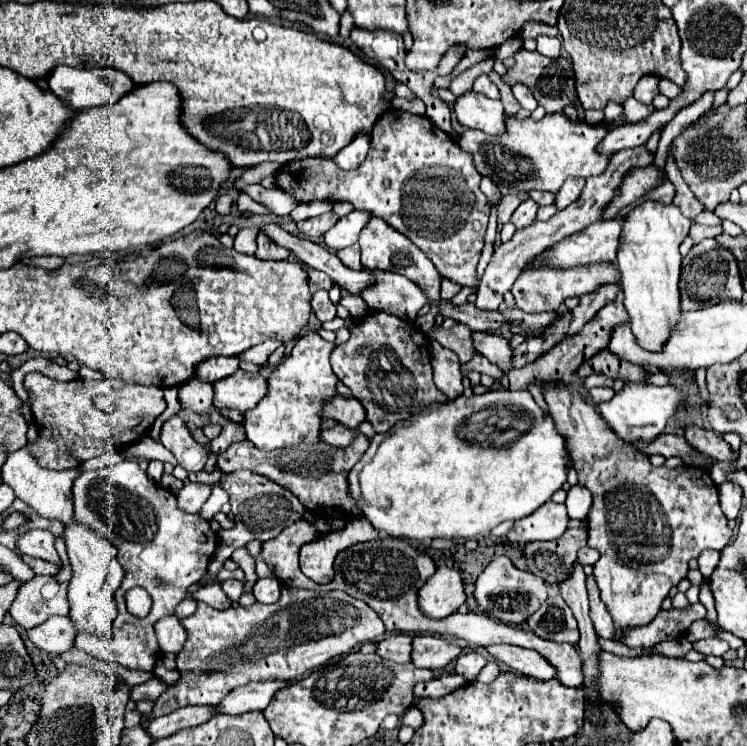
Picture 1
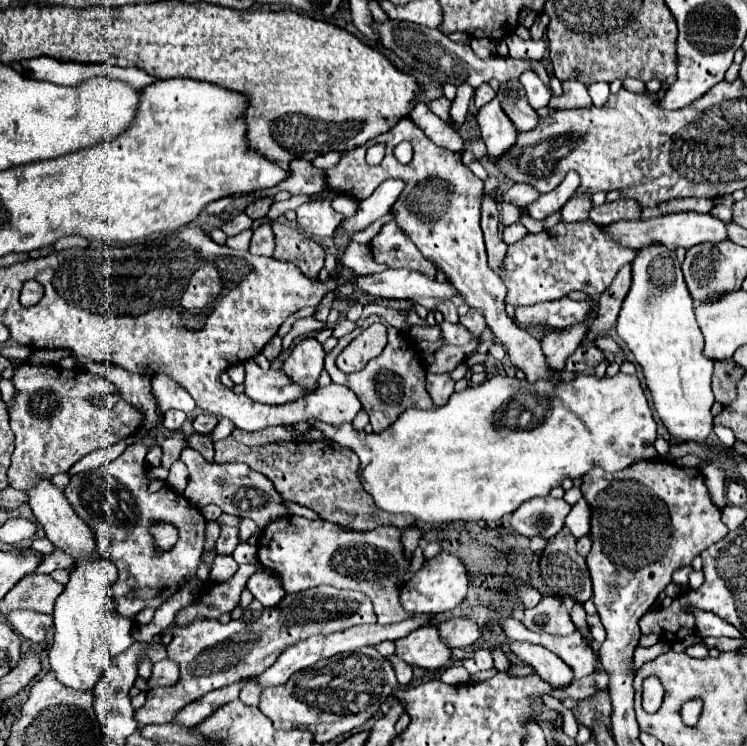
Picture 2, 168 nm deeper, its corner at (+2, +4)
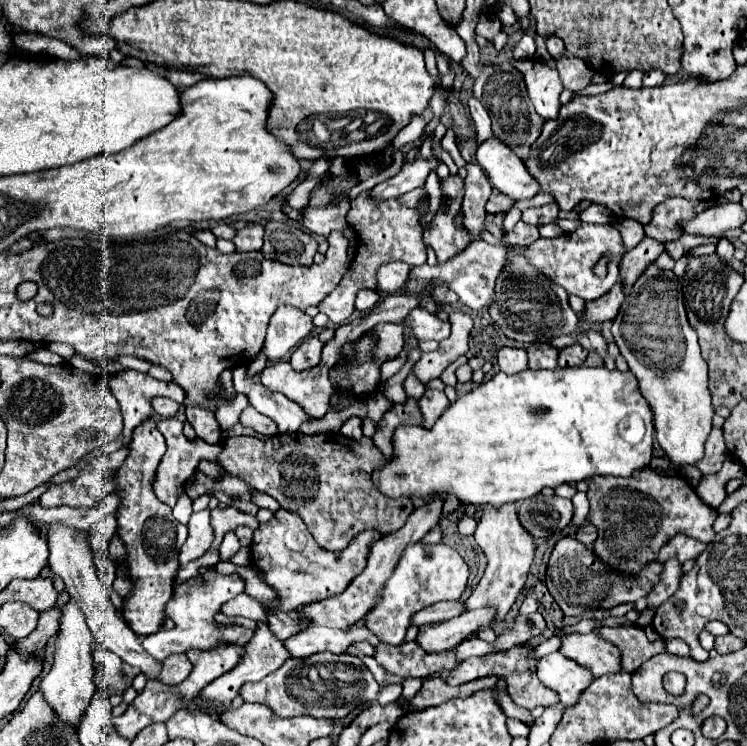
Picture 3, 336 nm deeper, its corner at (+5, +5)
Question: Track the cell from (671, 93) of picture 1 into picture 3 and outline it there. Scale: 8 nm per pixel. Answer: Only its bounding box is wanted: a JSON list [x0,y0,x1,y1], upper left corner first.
[643,70,665,88]

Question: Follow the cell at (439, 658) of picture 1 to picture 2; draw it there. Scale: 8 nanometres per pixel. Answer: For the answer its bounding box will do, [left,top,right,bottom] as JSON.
[438,617,480,649]

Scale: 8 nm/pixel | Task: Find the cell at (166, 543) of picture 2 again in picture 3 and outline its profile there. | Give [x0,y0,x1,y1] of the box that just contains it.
[113,418,187,636]

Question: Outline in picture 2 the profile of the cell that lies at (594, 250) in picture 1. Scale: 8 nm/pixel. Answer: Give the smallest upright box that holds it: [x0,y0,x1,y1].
[604,211,728,251]

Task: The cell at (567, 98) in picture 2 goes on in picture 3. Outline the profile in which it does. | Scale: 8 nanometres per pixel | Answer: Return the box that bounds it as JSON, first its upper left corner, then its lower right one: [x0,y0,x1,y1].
[555,50,595,92]

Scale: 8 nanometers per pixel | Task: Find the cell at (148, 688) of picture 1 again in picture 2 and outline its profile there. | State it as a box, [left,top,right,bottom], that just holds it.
[148,659,180,689]

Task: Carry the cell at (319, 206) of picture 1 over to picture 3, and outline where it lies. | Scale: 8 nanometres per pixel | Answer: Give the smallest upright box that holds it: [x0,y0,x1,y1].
[287,174,326,209]

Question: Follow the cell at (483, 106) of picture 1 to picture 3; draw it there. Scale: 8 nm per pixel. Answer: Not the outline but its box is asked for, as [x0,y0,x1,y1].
[477,138,539,200]

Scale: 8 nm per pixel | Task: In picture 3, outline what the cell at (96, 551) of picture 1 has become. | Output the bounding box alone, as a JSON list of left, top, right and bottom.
[39,600,95,726]

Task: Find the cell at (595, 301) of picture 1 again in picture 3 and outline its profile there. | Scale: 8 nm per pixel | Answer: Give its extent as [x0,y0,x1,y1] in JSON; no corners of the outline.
[527,342,559,370]

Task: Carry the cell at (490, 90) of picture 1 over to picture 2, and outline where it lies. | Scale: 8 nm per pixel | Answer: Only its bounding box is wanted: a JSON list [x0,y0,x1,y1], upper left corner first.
[474,83,494,107]

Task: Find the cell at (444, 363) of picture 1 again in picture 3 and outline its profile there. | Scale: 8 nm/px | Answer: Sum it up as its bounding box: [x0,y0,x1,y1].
[419,390,449,428]

